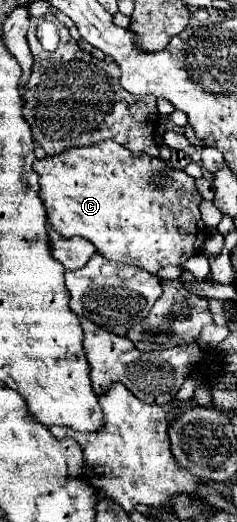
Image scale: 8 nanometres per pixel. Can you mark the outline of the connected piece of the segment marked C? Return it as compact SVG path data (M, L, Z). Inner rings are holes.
M102 141L102 143L96 143L96 145L90 145L90 147L78 147L78 149L70 149L70 151L62 151L62 155L52 155L52 157L44 157L44 159L36 159L34 161L34 171L40 175L40 197L46 205L46 211L48 211L48 221L52 225L54 231L58 231L62 237L84 237L88 241L94 243L94 247L98 249L100 255L104 255L106 259L112 259L112 261L120 261L120 263L126 263L126 265L136 265L136 267L142 267L146 269L148 273L156 275L162 267L166 265L182 265L188 257L196 255L202 251L202 245L206 241L206 225L204 221L200 219L200 211L198 211L198 205L202 203L202 197L194 185L194 179L182 171L182 169L174 169L168 161L160 159L160 157L150 157L150 155L138 155L138 153L132 153L128 149L124 149L122 145L114 143L114 141Z

